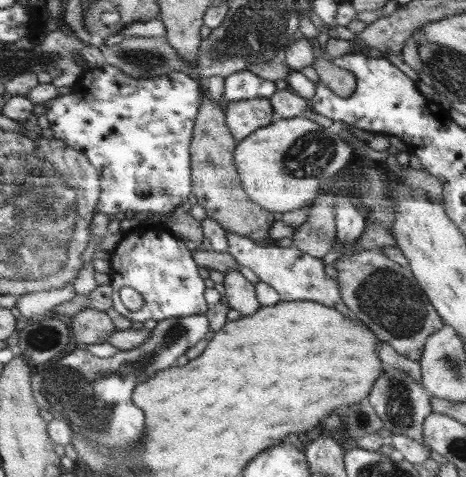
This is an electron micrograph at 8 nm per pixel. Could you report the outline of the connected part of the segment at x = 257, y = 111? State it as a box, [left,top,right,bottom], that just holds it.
[227,98,272,139]

